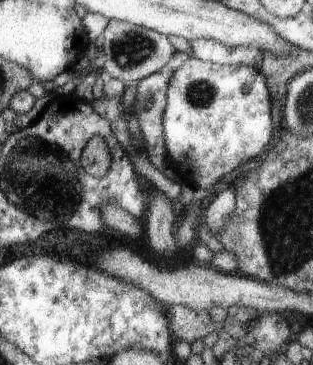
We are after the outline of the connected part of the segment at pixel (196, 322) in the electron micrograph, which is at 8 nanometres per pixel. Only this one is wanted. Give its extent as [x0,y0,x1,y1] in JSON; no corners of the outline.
[169,305,220,345]

